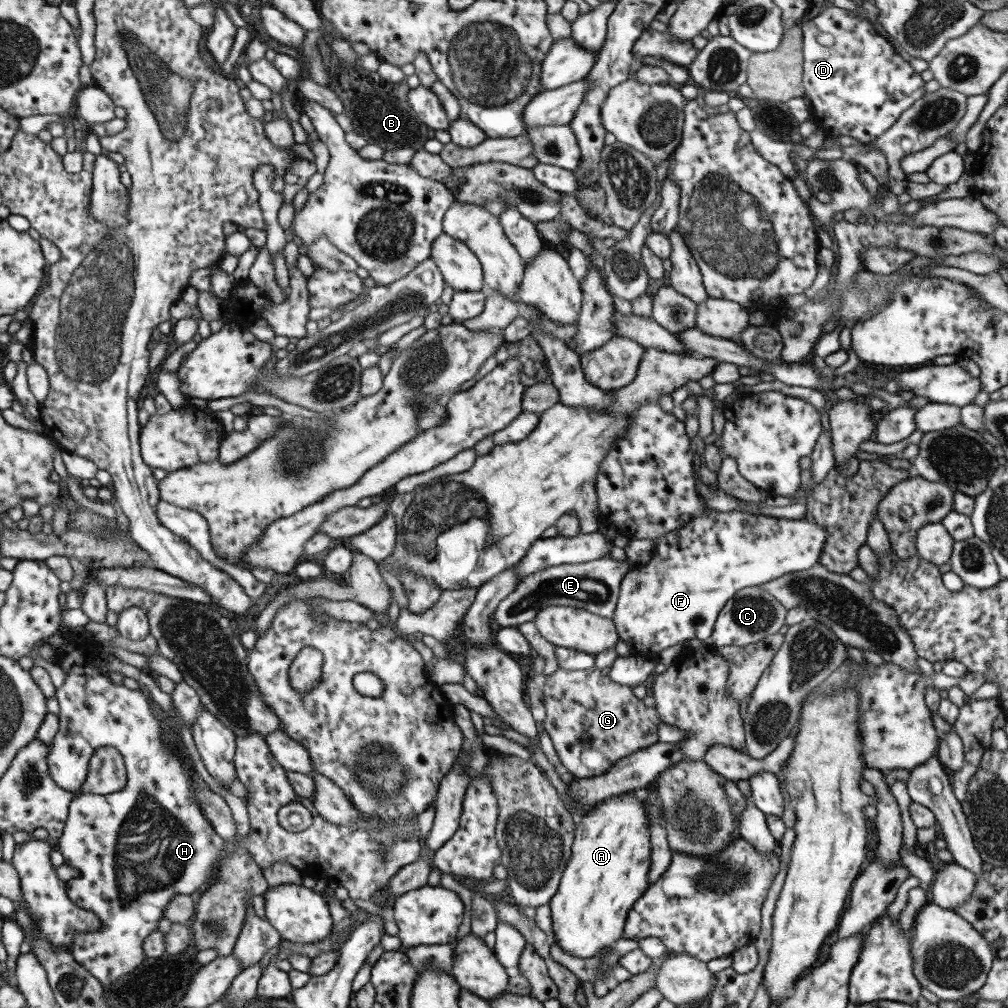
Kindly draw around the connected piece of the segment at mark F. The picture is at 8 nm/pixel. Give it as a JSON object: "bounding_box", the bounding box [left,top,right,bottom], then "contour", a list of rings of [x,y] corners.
{"bounding_box":[611,509,826,656],"contour":[[[707,509],[702,515],[699,513],[695,515],[688,523],[682,525],[674,531],[666,532],[661,538],[657,538],[651,559],[645,565],[639,567],[632,567],[627,572],[621,583],[618,591],[618,598],[611,616],[612,624],[616,629],[618,638],[622,640],[632,651],[632,654],[639,654],[644,656],[649,652],[659,653],[661,650],[668,647],[684,644],[687,646],[692,643],[705,642],[711,635],[711,630],[717,614],[723,609],[723,606],[731,599],[740,589],[746,587],[759,587],[769,580],[783,577],[785,573],[805,571],[809,568],[815,567],[818,564],[820,552],[822,551],[826,537],[826,530],[817,523],[809,522],[805,519],[784,519],[775,516],[753,515],[747,511],[729,511],[720,512],[715,509]]]}

